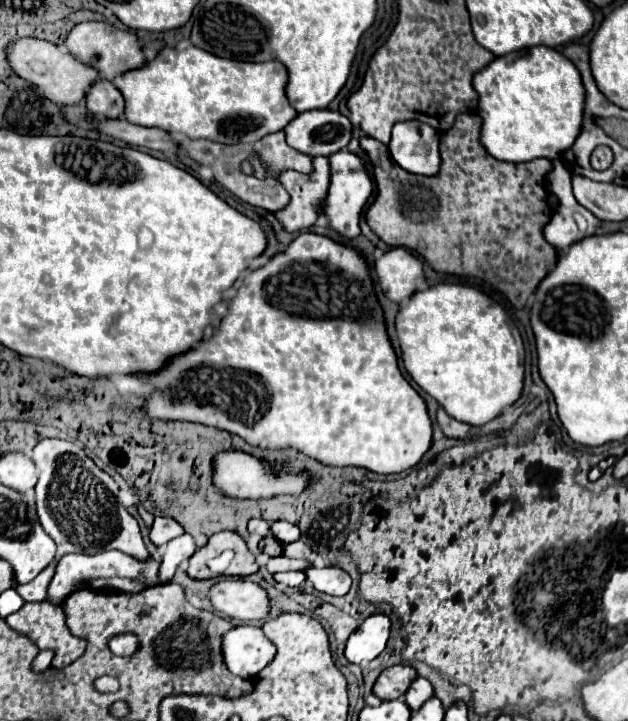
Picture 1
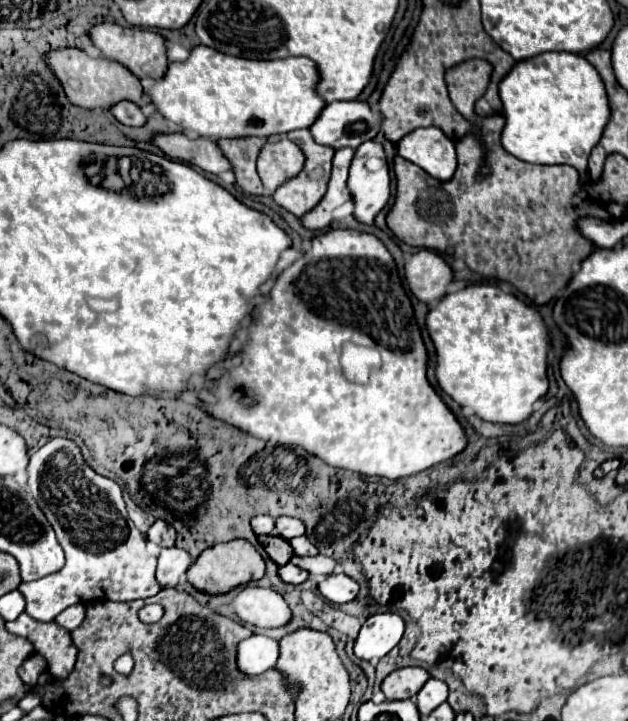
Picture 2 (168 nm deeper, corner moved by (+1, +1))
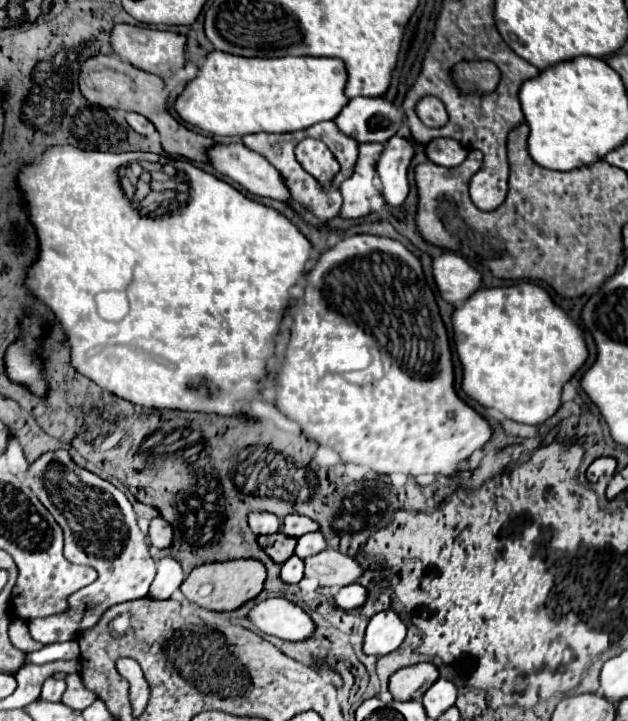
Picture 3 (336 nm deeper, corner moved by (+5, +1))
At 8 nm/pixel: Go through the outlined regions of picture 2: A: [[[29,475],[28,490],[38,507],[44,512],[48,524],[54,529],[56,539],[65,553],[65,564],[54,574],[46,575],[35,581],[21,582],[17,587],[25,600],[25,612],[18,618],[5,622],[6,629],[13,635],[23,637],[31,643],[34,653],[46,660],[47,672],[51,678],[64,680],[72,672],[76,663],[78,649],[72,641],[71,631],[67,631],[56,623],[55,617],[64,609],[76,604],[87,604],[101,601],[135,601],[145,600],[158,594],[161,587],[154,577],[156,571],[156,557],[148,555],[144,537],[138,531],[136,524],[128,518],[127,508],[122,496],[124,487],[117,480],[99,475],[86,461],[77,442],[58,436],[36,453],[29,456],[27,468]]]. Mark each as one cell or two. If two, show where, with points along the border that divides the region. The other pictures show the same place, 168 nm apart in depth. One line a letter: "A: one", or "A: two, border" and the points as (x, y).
A: two, border (25, 612), (38, 620), (54, 620)

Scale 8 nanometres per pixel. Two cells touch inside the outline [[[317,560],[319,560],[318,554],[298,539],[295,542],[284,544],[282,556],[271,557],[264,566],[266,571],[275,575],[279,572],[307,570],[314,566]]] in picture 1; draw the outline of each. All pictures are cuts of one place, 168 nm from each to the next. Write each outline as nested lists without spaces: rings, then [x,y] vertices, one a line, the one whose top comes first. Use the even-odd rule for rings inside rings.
[[[301,539],[289,544],[284,544],[284,552],[282,555],[292,559],[308,560],[308,562],[312,564],[315,564],[315,562],[319,560],[318,554],[311,550],[311,548],[308,548]]]
[[[282,555],[279,557],[271,557],[264,566],[266,571],[275,575],[275,573],[279,572],[304,571],[314,566],[314,564],[308,562],[308,560],[292,559]]]

